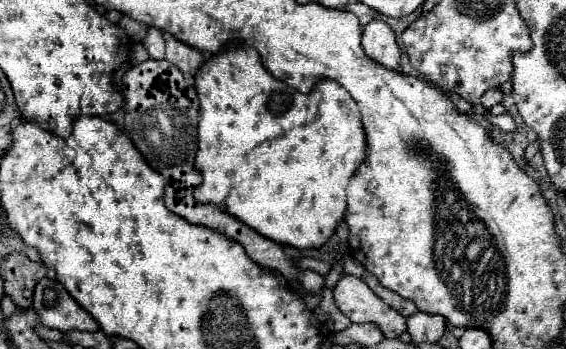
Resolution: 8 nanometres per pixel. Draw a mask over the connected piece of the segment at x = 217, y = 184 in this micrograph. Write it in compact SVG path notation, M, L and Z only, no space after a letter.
M229 41L229 45L225 45L225 49L219 49L209 59L205 59L205 63L195 73L195 89L197 89L197 97L199 97L199 125L197 125L199 149L197 149L195 163L197 163L197 169L203 173L201 185L195 187L195 191L193 191L195 199L199 203L215 203L217 207L223 207L227 213L231 213L237 219L241 219L243 223L251 225L257 233L265 235L271 241L291 245L291 247L297 247L297 249L323 247L323 243L335 231L335 225L343 219L345 189L347 189L347 183L349 183L353 171L357 169L357 163L363 159L363 151L365 151L365 133L363 133L363 127L361 127L361 117L359 117L357 105L353 103L351 95L337 81L333 81L329 77L319 79L309 93L293 91L291 87L287 87L287 83L273 77L263 67L261 57L253 47L247 47L245 43L239 43L239 41L237 43Z

